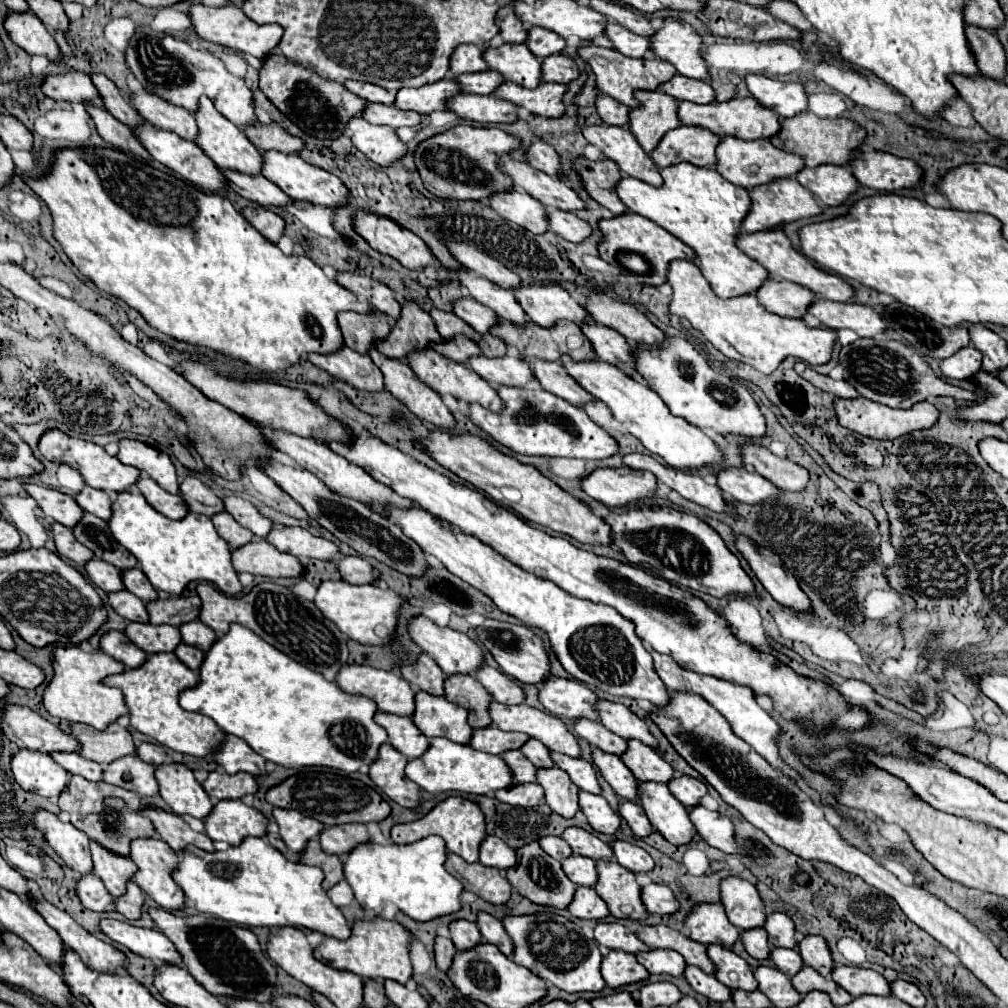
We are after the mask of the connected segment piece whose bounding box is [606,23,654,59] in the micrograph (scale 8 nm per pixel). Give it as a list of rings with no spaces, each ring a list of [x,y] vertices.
[[[608,23],[606,27],[606,37],[614,43],[614,47],[624,53],[626,57],[634,57],[634,59],[646,59],[648,55],[652,55],[650,49],[650,39],[648,37],[640,37],[636,33],[630,33],[628,29],[624,29],[622,25],[614,25]]]

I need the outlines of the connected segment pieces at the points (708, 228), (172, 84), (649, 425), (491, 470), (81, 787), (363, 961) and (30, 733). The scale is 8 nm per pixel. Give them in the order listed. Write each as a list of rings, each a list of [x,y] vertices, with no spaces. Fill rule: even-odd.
[[[690,163],[666,167],[662,169],[662,177],[662,187],[652,187],[634,177],[624,177],[618,183],[616,193],[632,213],[658,223],[696,251],[694,263],[710,281],[718,297],[726,299],[756,293],[756,289],[770,279],[770,273],[736,245],[736,239],[742,233],[742,221],[752,207],[748,189],[726,181],[714,167],[696,167]]]
[[[136,27],[136,33],[130,39],[124,55],[130,71],[150,93],[156,93],[158,97],[188,111],[196,111],[198,97],[206,95],[210,97],[218,113],[230,119],[236,127],[244,129],[256,123],[252,109],[252,91],[248,89],[246,81],[232,75],[222,59],[218,59],[210,51],[194,51],[186,41],[176,41],[168,33],[158,33],[150,27]]]
[[[562,355],[560,363],[566,367],[570,377],[574,377],[596,401],[602,401],[610,407],[614,419],[618,423],[628,423],[628,431],[640,439],[640,443],[654,455],[660,455],[670,467],[676,469],[694,469],[702,465],[710,465],[720,459],[720,449],[716,443],[704,435],[698,427],[690,425],[682,417],[676,417],[670,413],[666,403],[654,393],[646,383],[636,381],[636,377],[622,373],[622,369],[616,369],[614,365],[594,359],[594,361],[572,361],[572,357]]]
[[[430,431],[426,437],[420,437],[420,445],[424,453],[428,453],[436,463],[440,463],[444,469],[450,469],[460,479],[468,481],[476,489],[490,495],[496,503],[506,505],[514,509],[524,519],[548,527],[556,533],[564,533],[574,537],[580,543],[590,545],[610,545],[610,527],[596,517],[582,501],[568,495],[564,489],[560,489],[556,483],[552,483],[548,477],[544,477],[536,467],[518,463],[514,457],[508,457],[500,453],[496,447],[488,443],[488,439],[482,439],[478,435],[452,435],[446,431]],[[532,489],[540,489],[532,497]]]
[[[74,775],[68,789],[60,795],[58,805],[62,811],[66,811],[70,815],[70,823],[76,829],[84,831],[92,841],[98,841],[104,849],[114,849],[114,853],[120,853],[122,857],[130,855],[130,841],[134,841],[134,837],[154,837],[156,835],[152,821],[140,813],[140,797],[132,791],[124,791],[120,787],[114,787],[114,785],[108,785],[102,781],[92,783],[92,781],[86,781],[84,777]],[[108,797],[118,797],[128,805],[124,811],[120,811],[120,815],[116,815],[112,825],[106,821],[106,817],[110,813],[106,813],[106,809],[104,809],[104,799],[108,799]]]
[[[364,919],[352,925],[352,935],[346,941],[326,937],[326,941],[314,951],[314,957],[330,965],[332,969],[350,971],[364,979],[374,979],[374,981],[392,979],[396,983],[406,985],[408,979],[412,977],[410,945],[412,945],[412,935],[400,923],[386,919],[372,919],[372,921]]]
[[[8,705],[4,717],[2,717],[2,729],[4,735],[16,743],[20,749],[40,751],[40,753],[78,753],[80,745],[78,741],[52,725],[50,721],[42,719],[38,713],[34,713],[28,707]]]

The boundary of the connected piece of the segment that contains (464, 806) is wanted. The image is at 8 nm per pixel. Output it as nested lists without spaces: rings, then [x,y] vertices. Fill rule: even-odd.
[[[448,797],[446,801],[438,803],[426,817],[414,821],[414,823],[404,823],[404,825],[396,825],[392,829],[392,841],[398,845],[408,845],[414,841],[420,841],[422,837],[428,835],[440,835],[450,853],[460,855],[464,861],[468,863],[476,863],[478,861],[478,849],[480,849],[480,841],[484,841],[486,837],[486,821],[484,821],[484,813],[480,811],[480,807],[464,797]]]

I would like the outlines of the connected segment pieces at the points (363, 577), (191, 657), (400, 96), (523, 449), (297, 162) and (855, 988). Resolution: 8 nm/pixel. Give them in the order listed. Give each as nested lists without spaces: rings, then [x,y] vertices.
[[[342,557],[340,559],[340,575],[344,581],[352,585],[372,585],[378,579],[376,569],[362,557]]]
[[[180,643],[178,647],[176,647],[176,657],[182,661],[182,663],[186,663],[192,671],[196,671],[198,673],[198,669],[202,667],[202,661],[204,661],[204,651],[200,651],[200,649],[196,649],[196,647],[192,647],[192,645],[184,645],[184,643]]]
[[[448,77],[436,81],[434,85],[422,85],[418,89],[400,89],[396,93],[396,107],[412,109],[420,115],[430,115],[436,109],[448,111],[448,99],[460,93],[456,79]]]
[[[496,387],[504,403],[502,413],[492,413],[480,405],[468,405],[470,421],[486,431],[494,441],[520,455],[532,457],[576,457],[576,459],[606,459],[618,453],[618,443],[598,427],[582,407],[546,393],[540,387]]]
[[[266,151],[264,153],[264,163],[262,163],[262,175],[276,183],[284,193],[288,193],[290,199],[294,201],[308,201],[314,205],[322,207],[338,207],[348,201],[348,189],[342,185],[342,181],[310,163],[306,163],[300,155],[290,155],[290,153],[278,153],[278,151]]]
[[[838,965],[832,971],[832,979],[840,987],[844,987],[852,997],[858,997],[858,995],[888,997],[892,993],[888,981],[872,969],[862,969],[862,967],[852,967],[852,965]]]

